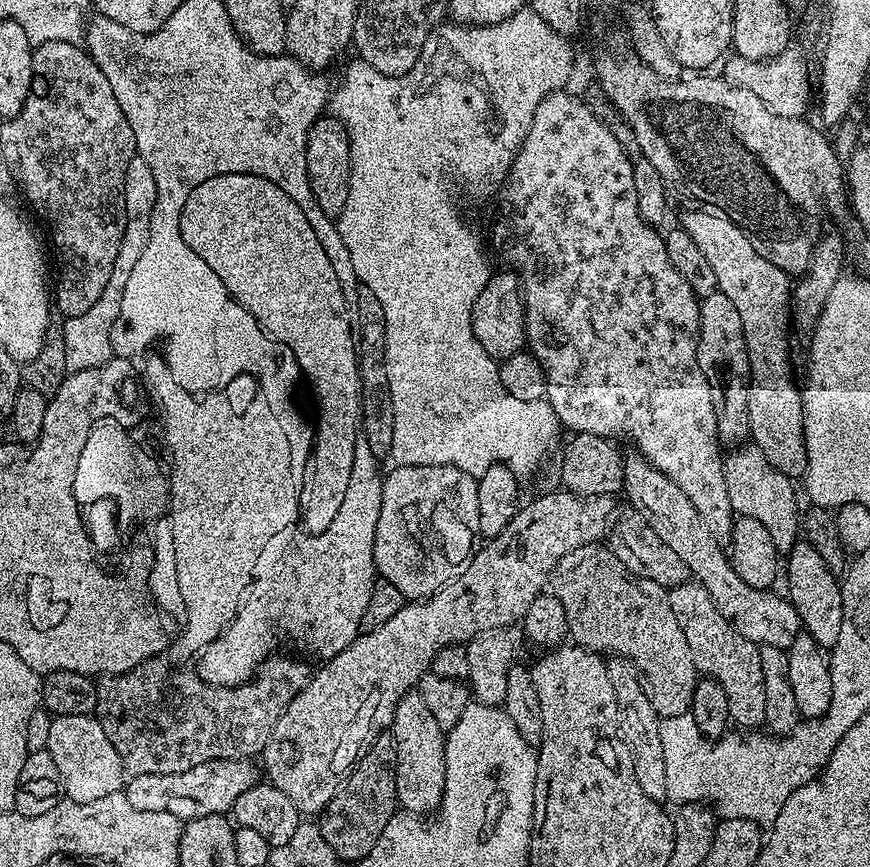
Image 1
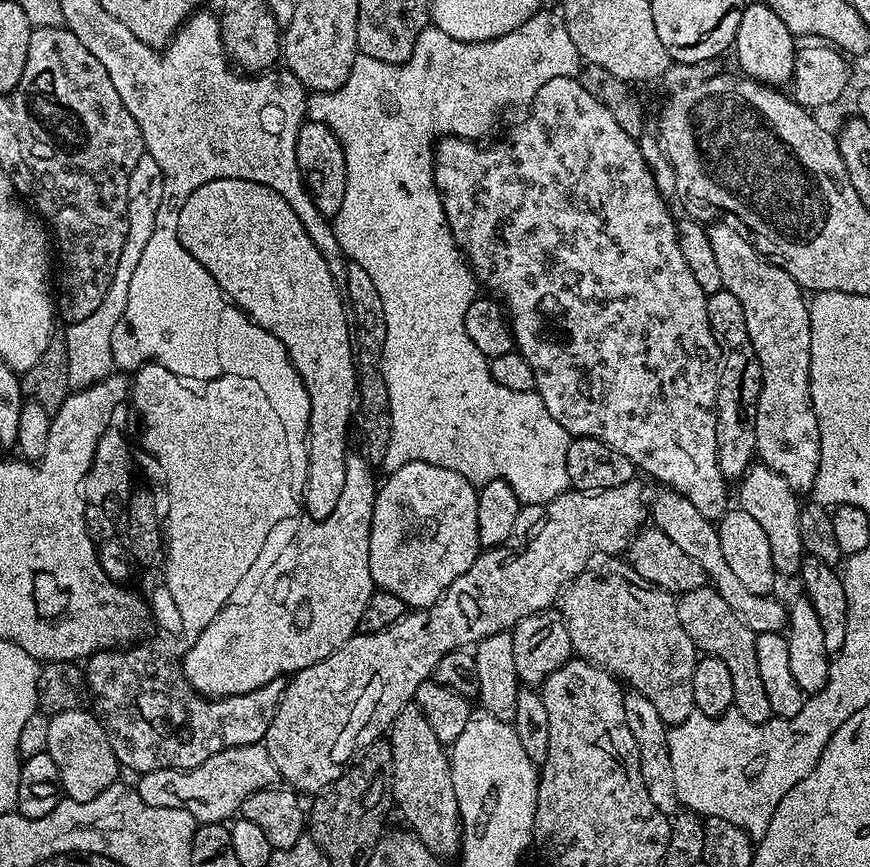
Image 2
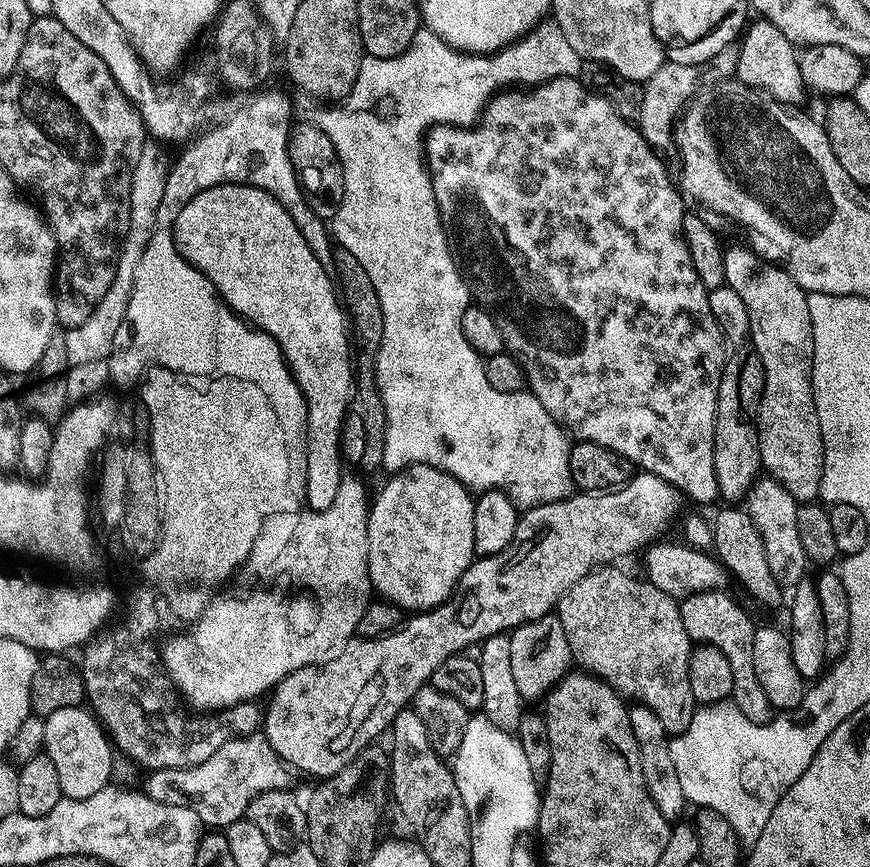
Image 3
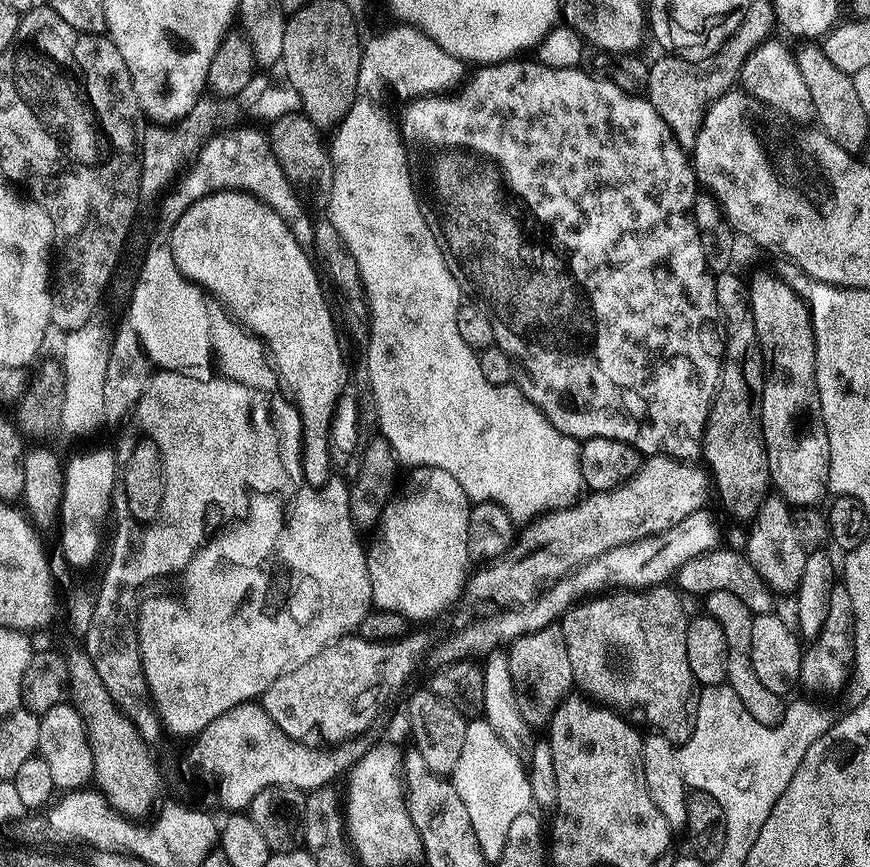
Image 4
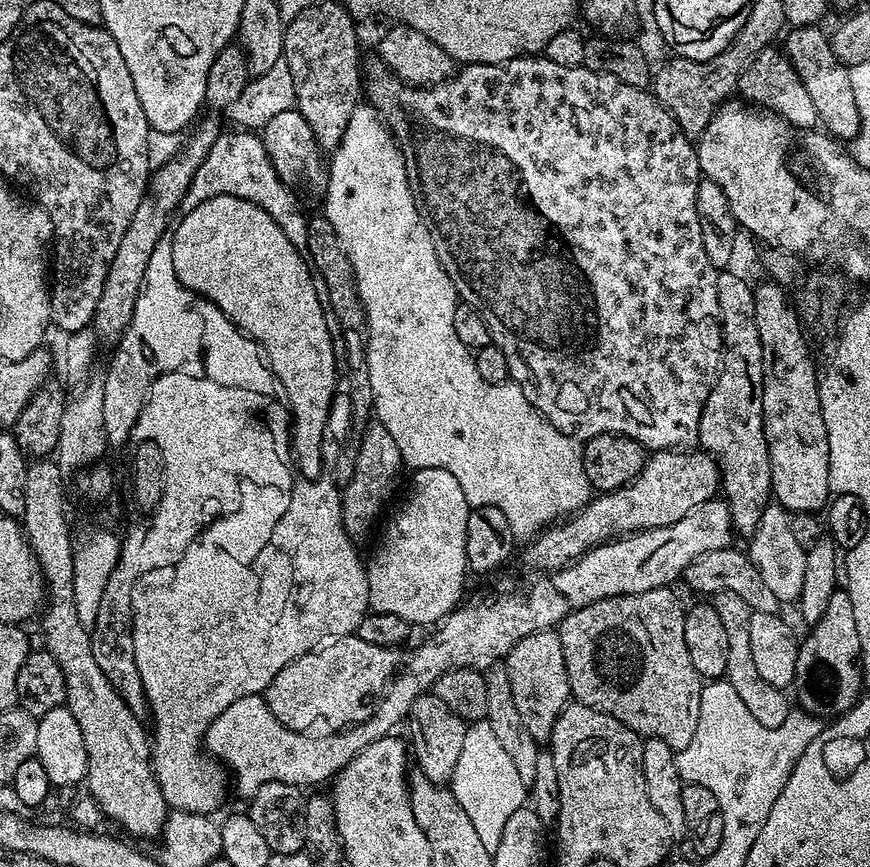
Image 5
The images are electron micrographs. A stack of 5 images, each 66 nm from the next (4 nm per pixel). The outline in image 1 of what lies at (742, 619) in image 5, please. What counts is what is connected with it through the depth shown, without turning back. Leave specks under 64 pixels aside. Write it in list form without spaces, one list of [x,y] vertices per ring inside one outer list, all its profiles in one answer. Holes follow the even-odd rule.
[[[687,582],[678,585],[677,588],[669,591],[668,597],[670,607],[674,610],[674,618],[678,618],[678,626],[682,626],[682,634],[686,634],[686,646],[690,646],[690,654],[697,673],[709,680],[716,680],[722,686],[722,690],[726,690],[731,723],[744,730],[759,729],[766,718],[766,682],[762,678],[760,648],[754,642],[742,638],[742,634],[738,634],[738,630],[734,630],[734,626],[730,626],[726,618],[722,618],[718,606],[714,606],[710,594],[700,583]]]

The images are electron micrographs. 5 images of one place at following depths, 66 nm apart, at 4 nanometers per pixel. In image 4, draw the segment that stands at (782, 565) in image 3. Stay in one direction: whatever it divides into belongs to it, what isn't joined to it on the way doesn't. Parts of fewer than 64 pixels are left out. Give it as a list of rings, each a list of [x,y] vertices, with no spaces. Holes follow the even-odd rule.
[[[769,494],[756,512],[755,518],[750,521],[750,527],[747,529],[746,558],[759,573],[765,584],[776,594],[778,592],[795,593],[797,586],[802,582],[802,574],[806,570],[808,553],[804,552],[802,545],[798,543],[798,534],[794,534],[792,513],[793,509],[783,497],[779,494]]]

